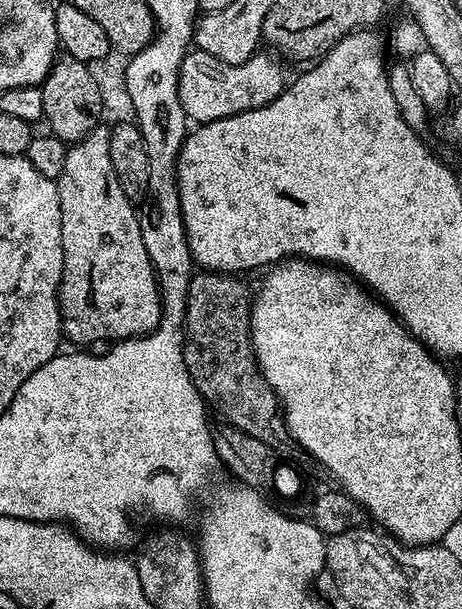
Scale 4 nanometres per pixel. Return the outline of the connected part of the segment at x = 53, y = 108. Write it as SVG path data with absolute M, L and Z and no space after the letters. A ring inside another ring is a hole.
M64 56L53 62L52 71L44 77L40 86L42 104L44 105L43 121L48 122L47 129L65 144L80 142L96 126L101 125L100 113L104 110L104 94L91 74L89 63L79 62Z

